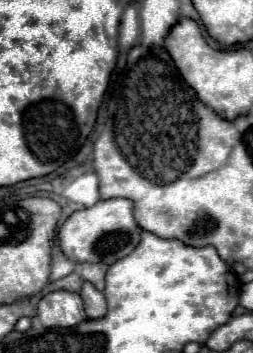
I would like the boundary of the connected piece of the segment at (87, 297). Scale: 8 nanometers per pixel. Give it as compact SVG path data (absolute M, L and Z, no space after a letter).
M84 282L80 296L84 300L84 308L86 308L86 316L88 318L100 318L106 314L106 300L104 294L100 290L96 290L96 286L92 286L90 282Z

